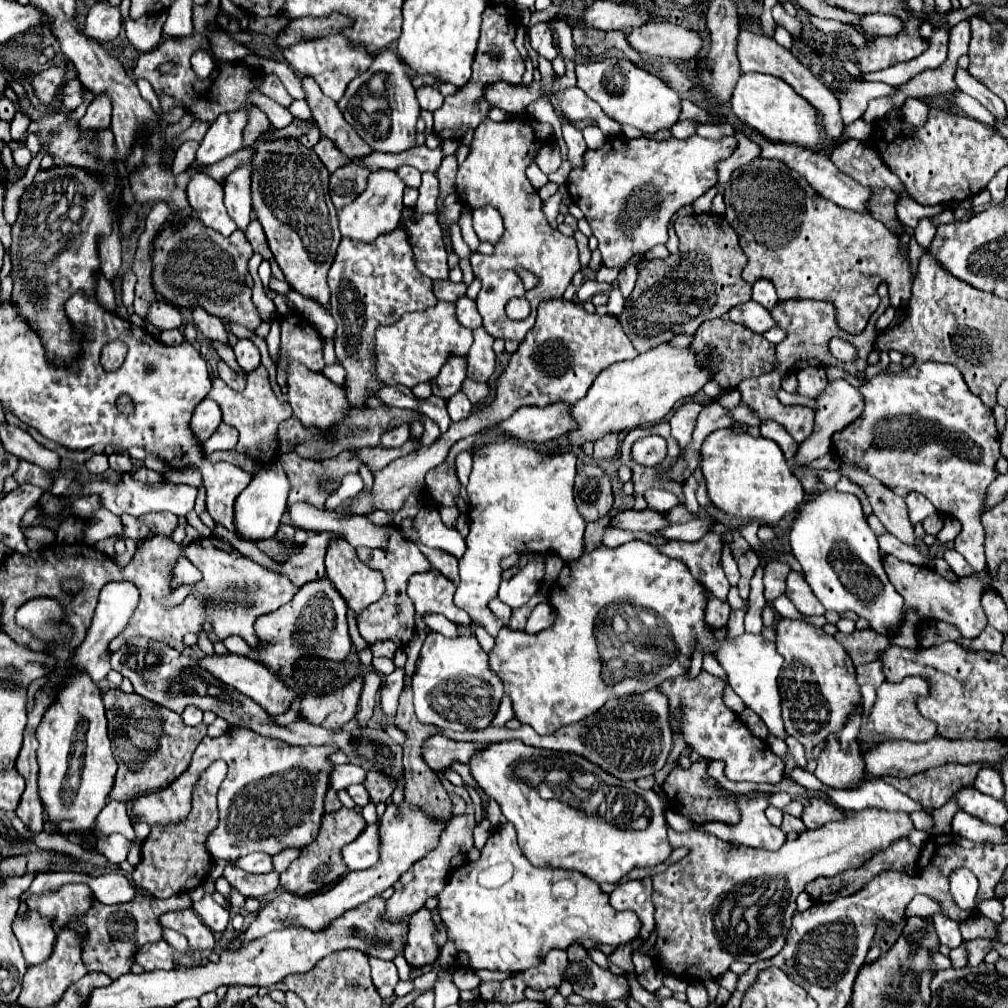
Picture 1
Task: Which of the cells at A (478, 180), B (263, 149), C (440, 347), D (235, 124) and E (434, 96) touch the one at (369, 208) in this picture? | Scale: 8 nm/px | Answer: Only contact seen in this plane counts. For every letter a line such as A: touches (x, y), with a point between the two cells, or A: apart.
A: apart
B: touches (338, 223)
C: apart
D: apart
E: apart

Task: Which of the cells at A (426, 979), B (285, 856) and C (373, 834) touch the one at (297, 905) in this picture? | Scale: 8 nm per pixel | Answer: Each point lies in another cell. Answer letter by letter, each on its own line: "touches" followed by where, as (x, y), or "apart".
A: apart
B: apart
C: touches (379, 852)

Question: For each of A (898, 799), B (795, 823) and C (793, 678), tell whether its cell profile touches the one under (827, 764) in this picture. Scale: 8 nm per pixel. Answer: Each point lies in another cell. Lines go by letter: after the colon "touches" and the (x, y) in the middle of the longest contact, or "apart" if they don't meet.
A: touches (837, 789)
B: apart
C: touches (844, 723)

